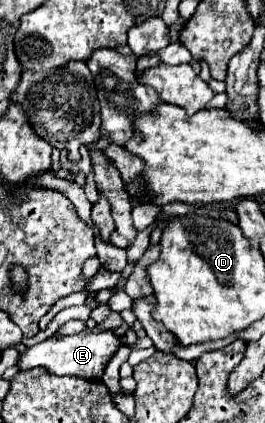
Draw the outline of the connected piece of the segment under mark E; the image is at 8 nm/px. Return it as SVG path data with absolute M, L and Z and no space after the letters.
M104 330L104 332L78 332L72 336L64 334L54 334L46 338L44 342L30 346L24 354L20 354L18 366L22 370L28 368L46 368L50 374L56 376L80 376L86 380L98 380L104 374L106 364L112 360L116 350L122 346L122 336L118 336L114 330Z

